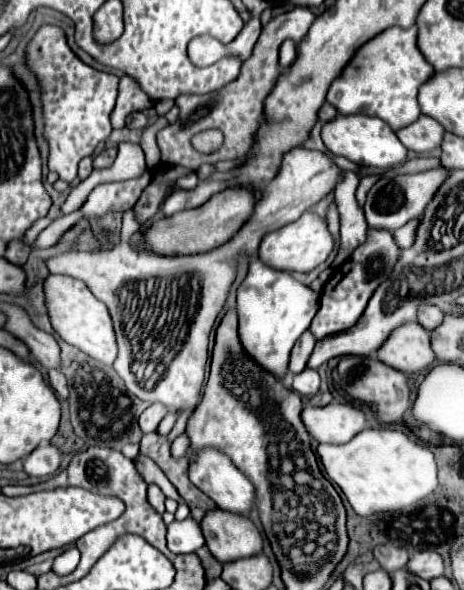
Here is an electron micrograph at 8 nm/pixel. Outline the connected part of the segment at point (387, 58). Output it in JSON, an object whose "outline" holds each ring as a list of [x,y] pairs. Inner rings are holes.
{"outline":[[[392,26],[366,44],[362,44],[356,54],[350,58],[348,66],[342,68],[338,78],[328,88],[326,100],[340,112],[340,114],[368,114],[386,120],[392,130],[400,130],[422,116],[418,104],[418,90],[420,86],[430,80],[434,68],[420,52],[418,44],[418,28],[412,26],[408,30]]]}

